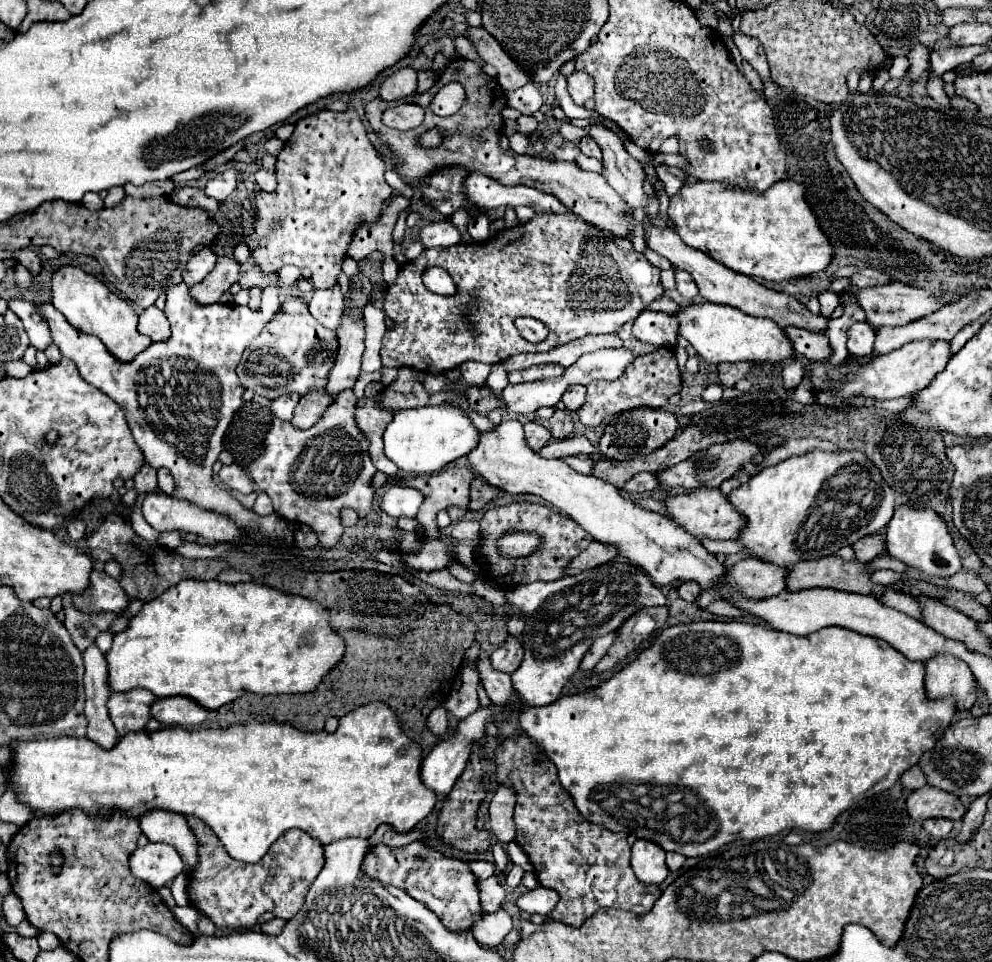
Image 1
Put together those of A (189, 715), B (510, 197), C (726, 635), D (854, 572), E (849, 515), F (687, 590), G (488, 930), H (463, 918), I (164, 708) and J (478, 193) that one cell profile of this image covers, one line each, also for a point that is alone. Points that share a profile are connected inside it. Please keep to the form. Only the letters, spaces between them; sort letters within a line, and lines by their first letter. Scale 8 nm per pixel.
A I
B J
C
D
E
F
G
H

